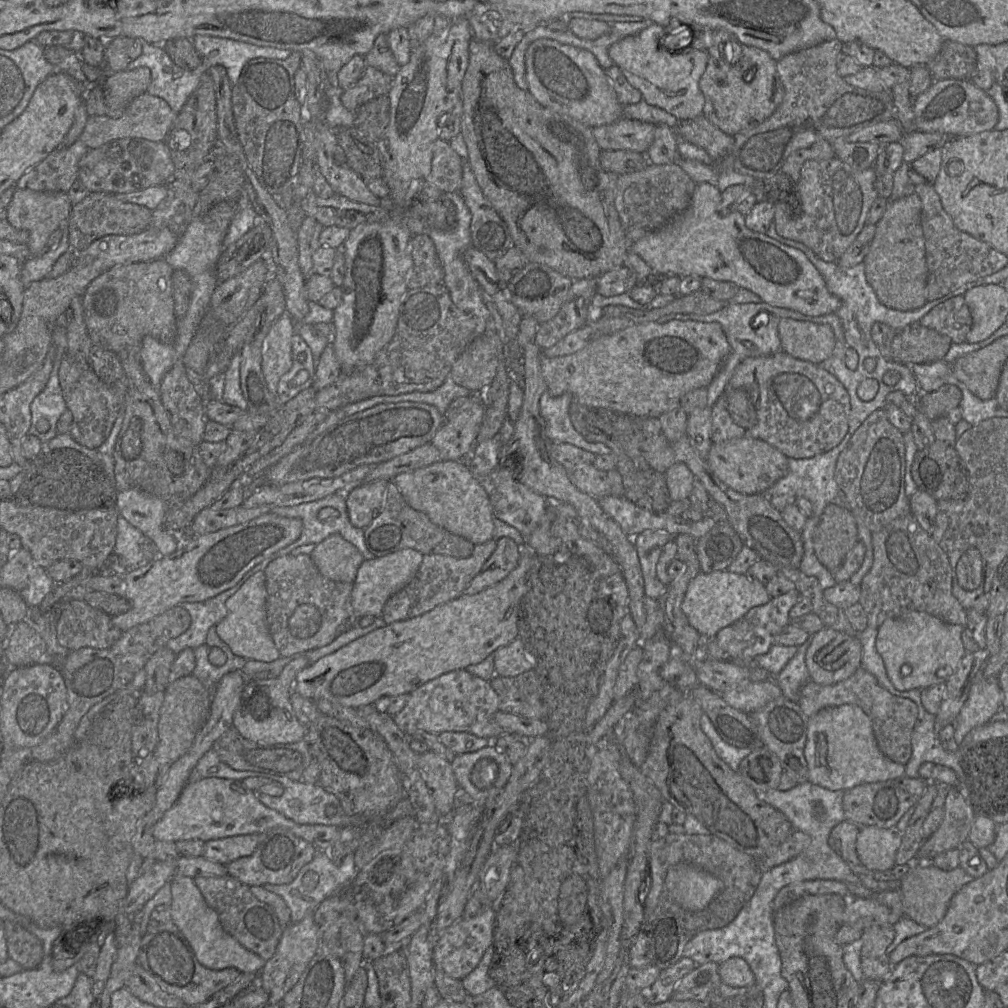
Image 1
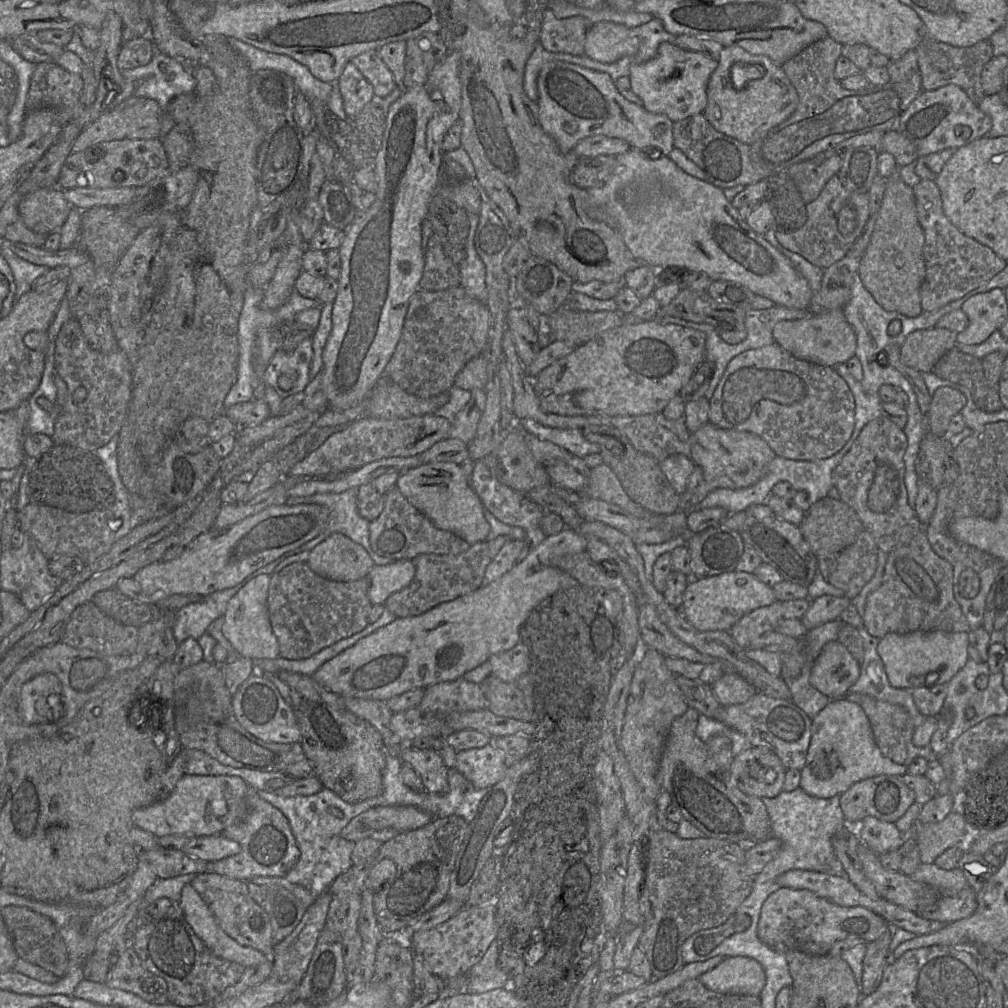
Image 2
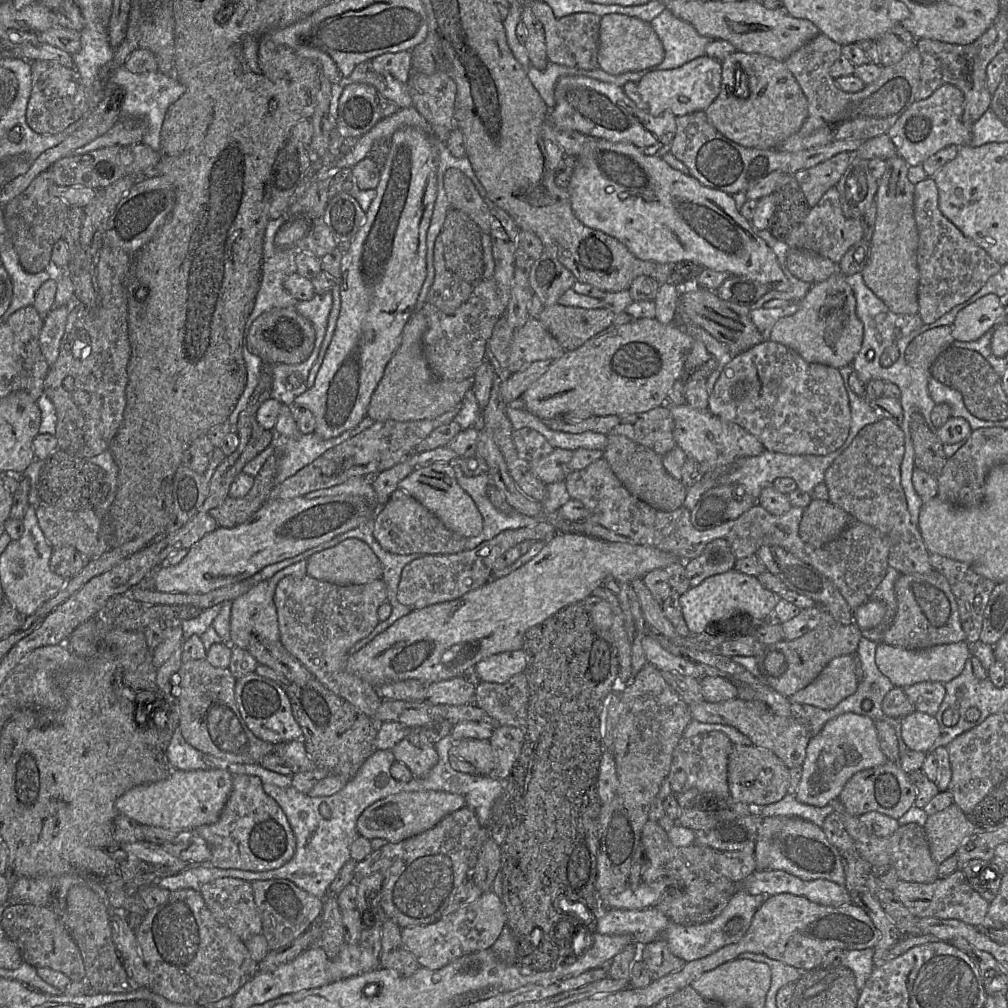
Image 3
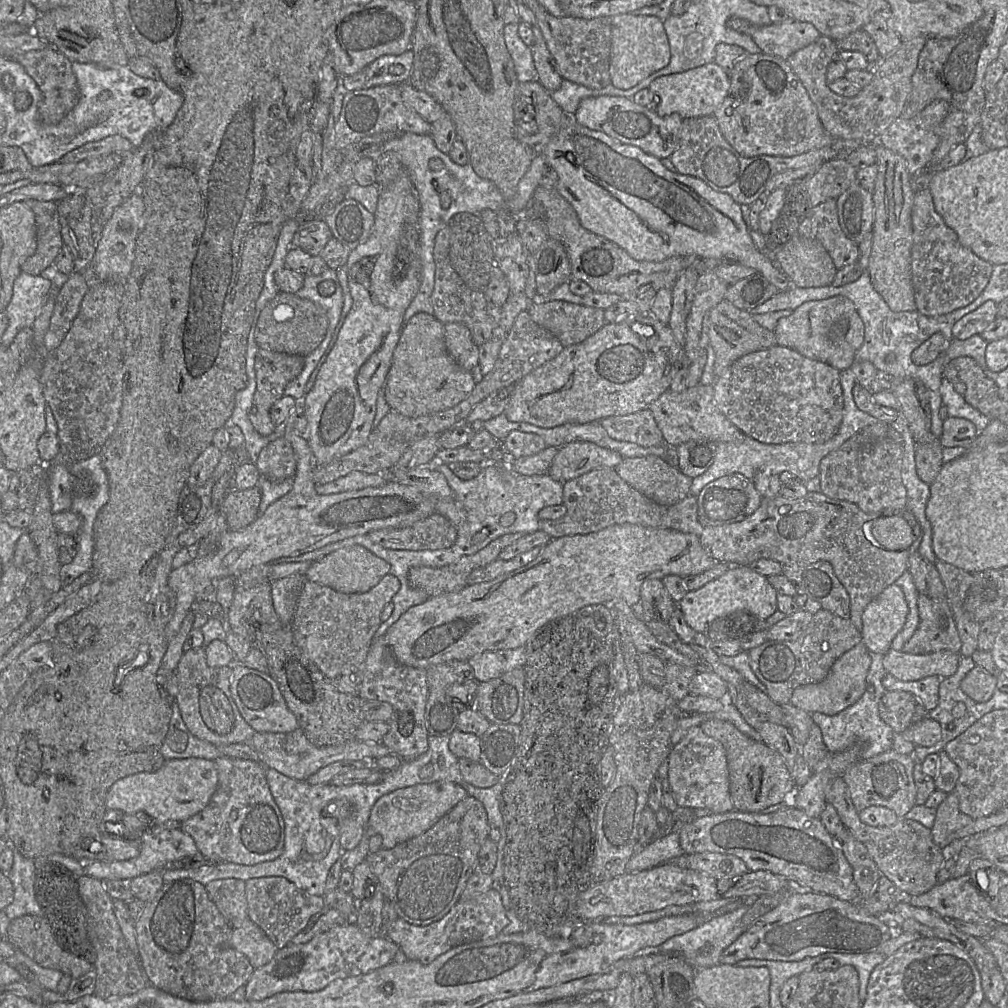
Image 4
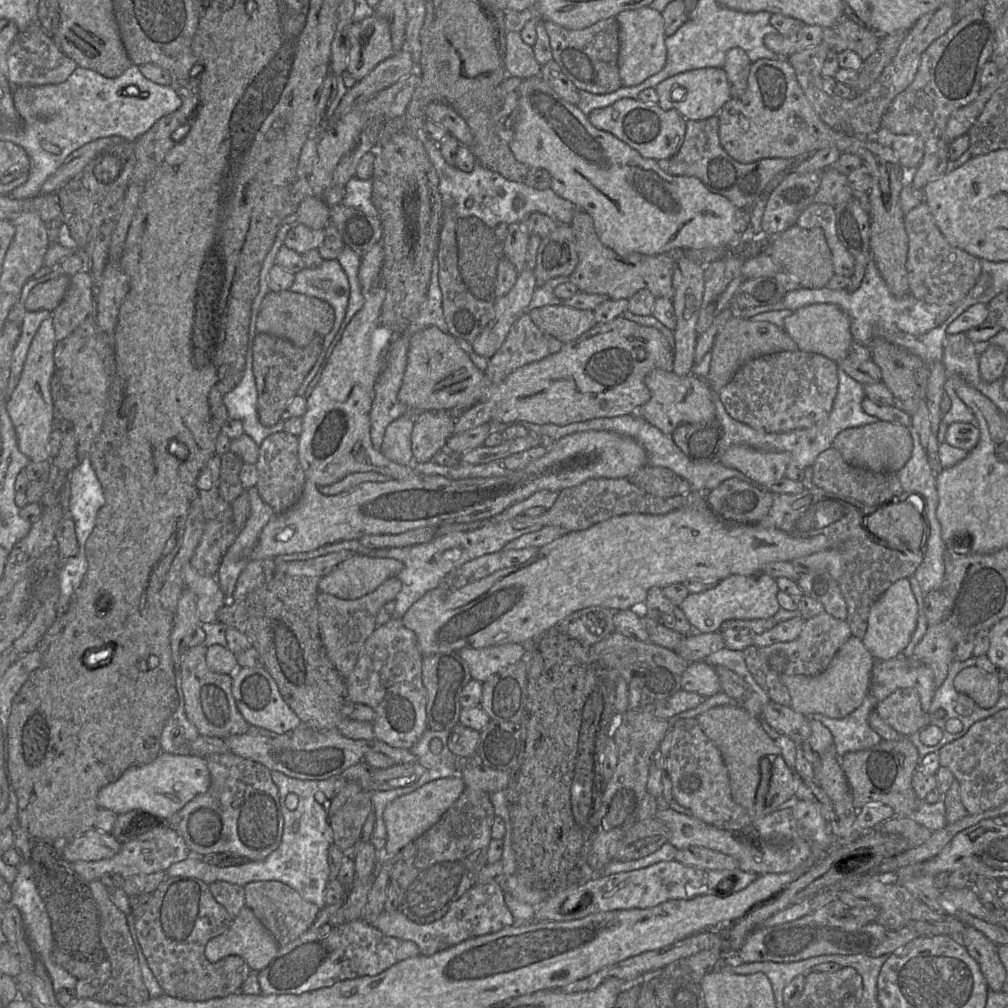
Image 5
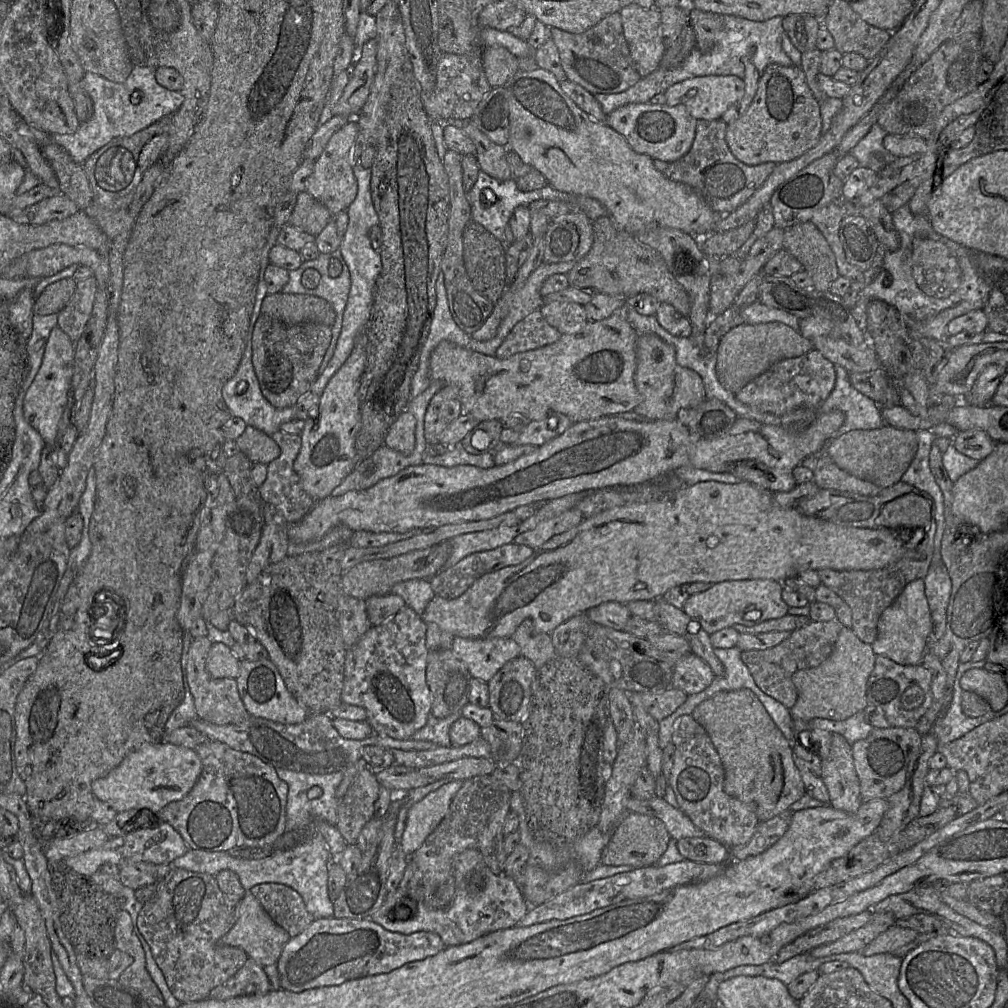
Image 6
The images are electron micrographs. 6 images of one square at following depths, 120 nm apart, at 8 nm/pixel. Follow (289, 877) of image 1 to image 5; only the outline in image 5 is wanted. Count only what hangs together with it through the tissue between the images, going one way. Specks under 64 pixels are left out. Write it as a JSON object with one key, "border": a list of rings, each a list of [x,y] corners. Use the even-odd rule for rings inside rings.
{"border":[[[230,751],[204,758],[211,777],[207,791],[197,795],[170,818],[160,818],[161,822],[183,837],[192,854],[204,856],[229,852],[250,861],[265,859],[279,847],[284,827],[279,792],[270,770]]]}

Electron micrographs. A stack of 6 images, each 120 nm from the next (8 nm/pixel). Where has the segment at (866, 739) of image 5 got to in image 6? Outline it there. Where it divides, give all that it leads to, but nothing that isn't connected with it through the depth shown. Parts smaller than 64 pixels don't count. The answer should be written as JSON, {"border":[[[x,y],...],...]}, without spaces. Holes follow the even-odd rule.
{"border":[[[859,711],[849,718],[841,721],[813,718],[808,721],[808,723],[814,728],[840,734],[845,738],[847,743],[852,745],[858,740],[865,739],[873,730],[873,727],[864,721],[863,714],[863,711]]]}

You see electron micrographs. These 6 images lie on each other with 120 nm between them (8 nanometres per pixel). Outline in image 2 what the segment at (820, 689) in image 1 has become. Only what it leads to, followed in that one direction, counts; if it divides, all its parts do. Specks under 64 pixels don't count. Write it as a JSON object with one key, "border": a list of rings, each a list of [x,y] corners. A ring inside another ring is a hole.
{"border":[[[848,692],[844,698],[862,707],[881,753],[897,764],[904,764],[907,757],[904,729],[908,719],[905,708],[855,692]]]}

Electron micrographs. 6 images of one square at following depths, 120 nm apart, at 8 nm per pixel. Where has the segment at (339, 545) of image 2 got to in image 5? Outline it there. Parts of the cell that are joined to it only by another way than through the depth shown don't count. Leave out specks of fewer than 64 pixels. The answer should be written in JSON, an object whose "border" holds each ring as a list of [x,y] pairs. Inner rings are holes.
{"border":[[[355,554],[322,576],[318,588],[342,599],[356,599],[374,591],[402,568],[397,559]]]}

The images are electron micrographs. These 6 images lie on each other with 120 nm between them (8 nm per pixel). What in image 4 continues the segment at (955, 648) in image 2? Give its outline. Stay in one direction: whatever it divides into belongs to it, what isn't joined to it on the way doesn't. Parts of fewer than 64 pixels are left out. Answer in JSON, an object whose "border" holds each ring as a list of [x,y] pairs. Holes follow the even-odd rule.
{"border":[[[891,648],[883,655],[882,664],[885,671],[898,680],[916,681],[932,675],[941,678],[952,676],[960,658],[960,654],[949,650],[910,654]]]}

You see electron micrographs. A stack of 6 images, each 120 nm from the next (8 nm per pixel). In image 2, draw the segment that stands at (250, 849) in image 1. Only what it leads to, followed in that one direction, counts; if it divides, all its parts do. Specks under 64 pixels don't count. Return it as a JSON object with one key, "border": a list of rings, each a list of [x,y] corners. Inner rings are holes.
{"border":[[[214,834],[192,837],[188,848],[181,851],[206,862],[213,862],[238,854],[241,846],[222,834]]]}

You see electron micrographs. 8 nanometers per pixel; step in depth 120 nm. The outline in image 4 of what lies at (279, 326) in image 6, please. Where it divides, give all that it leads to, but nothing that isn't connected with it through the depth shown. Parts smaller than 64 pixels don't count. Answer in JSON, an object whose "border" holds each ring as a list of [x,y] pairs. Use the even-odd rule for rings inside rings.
{"border":[[[258,349],[255,357],[256,390],[248,411],[248,418],[260,435],[268,436],[277,429],[270,417],[270,409],[284,395],[284,390],[288,383],[301,373],[304,363],[305,357],[301,355]]]}

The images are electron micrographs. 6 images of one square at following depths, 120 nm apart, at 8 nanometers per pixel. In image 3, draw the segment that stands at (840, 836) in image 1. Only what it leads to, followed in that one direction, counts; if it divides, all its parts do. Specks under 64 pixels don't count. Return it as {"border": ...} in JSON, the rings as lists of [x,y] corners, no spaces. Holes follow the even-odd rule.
{"border":[[[956,870],[945,878],[937,878],[931,883],[899,880],[891,891],[918,918],[955,919],[976,928],[1007,928],[988,918],[989,902],[971,888],[961,870]]]}

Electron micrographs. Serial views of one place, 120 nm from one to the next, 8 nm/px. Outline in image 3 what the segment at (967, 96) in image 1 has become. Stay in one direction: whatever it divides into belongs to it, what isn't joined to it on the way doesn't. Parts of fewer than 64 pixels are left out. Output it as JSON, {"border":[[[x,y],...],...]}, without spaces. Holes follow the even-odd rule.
{"border":[[[944,84],[924,100],[914,101],[887,131],[887,135],[907,165],[921,165],[930,156],[950,145],[969,146],[971,128],[962,121],[964,95],[952,84]]]}

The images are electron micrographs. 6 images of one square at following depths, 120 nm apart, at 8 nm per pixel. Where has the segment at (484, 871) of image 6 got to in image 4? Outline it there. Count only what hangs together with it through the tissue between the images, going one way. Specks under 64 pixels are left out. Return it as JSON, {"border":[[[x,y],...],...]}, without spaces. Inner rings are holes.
{"border":[[[491,888],[467,900],[459,900],[442,919],[426,926],[416,926],[398,918],[386,937],[399,946],[406,959],[428,965],[454,947],[496,937],[508,924],[501,895]]]}

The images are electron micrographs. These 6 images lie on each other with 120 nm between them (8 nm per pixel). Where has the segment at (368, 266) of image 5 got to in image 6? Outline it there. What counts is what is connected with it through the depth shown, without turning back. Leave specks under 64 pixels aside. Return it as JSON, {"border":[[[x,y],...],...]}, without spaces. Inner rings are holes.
{"border":[[[367,334],[357,335],[354,348],[319,396],[318,415],[304,421],[301,447],[293,463],[306,493],[315,501],[331,495],[356,465],[355,437],[360,427],[358,387],[366,365]]]}

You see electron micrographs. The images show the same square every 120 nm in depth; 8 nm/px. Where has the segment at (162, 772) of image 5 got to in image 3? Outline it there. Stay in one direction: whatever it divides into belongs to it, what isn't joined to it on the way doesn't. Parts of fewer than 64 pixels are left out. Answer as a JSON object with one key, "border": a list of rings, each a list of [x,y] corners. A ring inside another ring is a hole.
{"border":[[[172,770],[164,780],[131,788],[116,800],[115,807],[119,814],[142,825],[170,830],[195,830],[201,825],[218,821],[232,786],[233,775],[226,770]]]}

